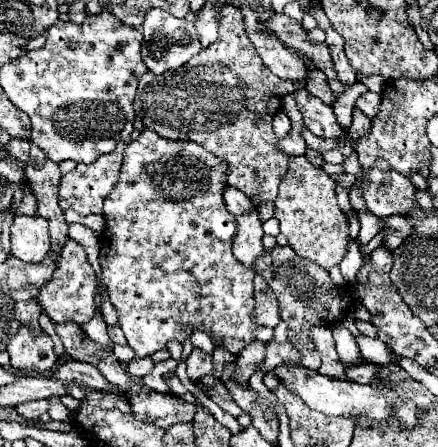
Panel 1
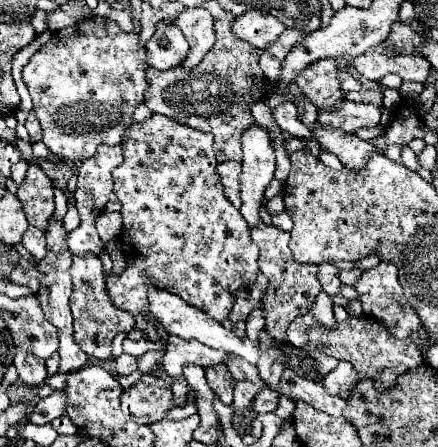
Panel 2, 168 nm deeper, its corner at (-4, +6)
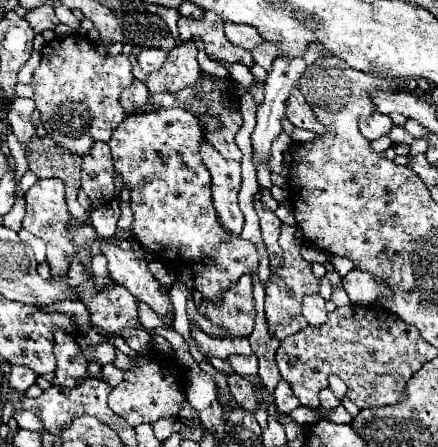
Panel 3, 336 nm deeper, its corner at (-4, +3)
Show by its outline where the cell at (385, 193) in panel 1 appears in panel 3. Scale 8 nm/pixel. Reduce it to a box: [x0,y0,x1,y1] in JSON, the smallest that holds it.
[286,90,328,136]

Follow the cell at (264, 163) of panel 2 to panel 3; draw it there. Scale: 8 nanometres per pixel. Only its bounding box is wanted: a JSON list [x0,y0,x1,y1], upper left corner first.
[252,44,328,168]

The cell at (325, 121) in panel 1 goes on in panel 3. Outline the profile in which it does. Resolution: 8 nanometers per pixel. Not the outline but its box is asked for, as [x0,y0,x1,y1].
[360,112,394,140]

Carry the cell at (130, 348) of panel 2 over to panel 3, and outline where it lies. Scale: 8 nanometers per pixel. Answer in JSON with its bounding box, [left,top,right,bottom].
[82,344,118,364]

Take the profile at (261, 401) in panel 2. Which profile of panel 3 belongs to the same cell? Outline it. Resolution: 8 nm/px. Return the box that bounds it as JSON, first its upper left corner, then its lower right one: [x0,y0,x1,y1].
[274,380,300,414]

